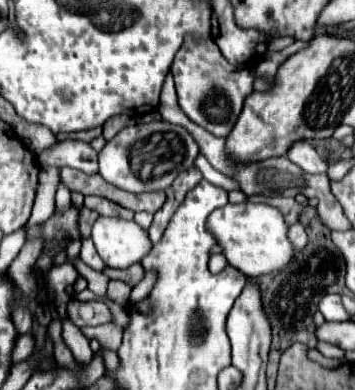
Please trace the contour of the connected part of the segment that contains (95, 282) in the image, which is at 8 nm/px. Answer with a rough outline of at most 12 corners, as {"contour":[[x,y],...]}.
{"contour":[[80,258],[72,260],[78,274],[100,300],[106,298],[108,278],[90,270]]}

